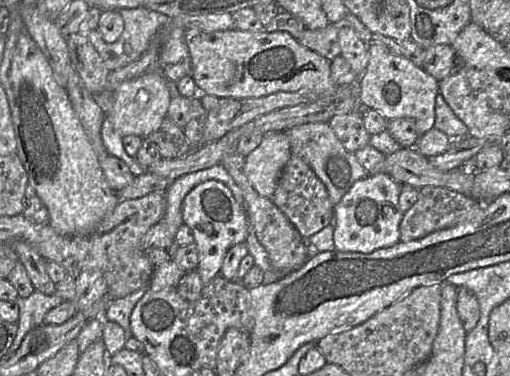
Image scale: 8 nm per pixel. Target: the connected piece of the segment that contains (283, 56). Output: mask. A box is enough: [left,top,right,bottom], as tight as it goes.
[184,28,338,98]

